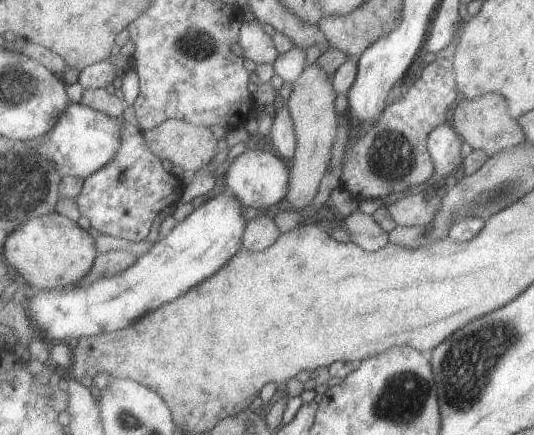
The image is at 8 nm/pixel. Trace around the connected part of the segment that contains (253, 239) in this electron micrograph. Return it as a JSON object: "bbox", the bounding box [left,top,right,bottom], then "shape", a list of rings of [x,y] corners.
{"bbox":[244,216,283,251],"shape":[[[258,216],[252,219],[247,226],[244,249],[265,251],[274,246],[283,235],[274,218]]]}

